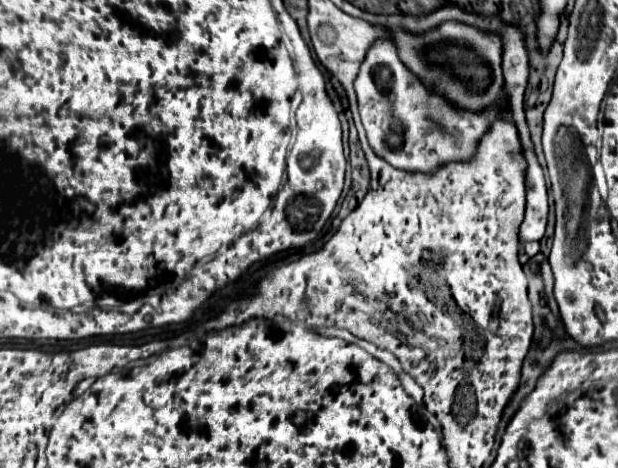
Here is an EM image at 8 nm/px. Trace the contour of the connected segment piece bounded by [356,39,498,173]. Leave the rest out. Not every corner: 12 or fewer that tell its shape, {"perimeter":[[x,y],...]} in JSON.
{"perimeter":[[390,39],[356,79],[372,149],[430,173],[470,159],[498,115],[456,111]]}

